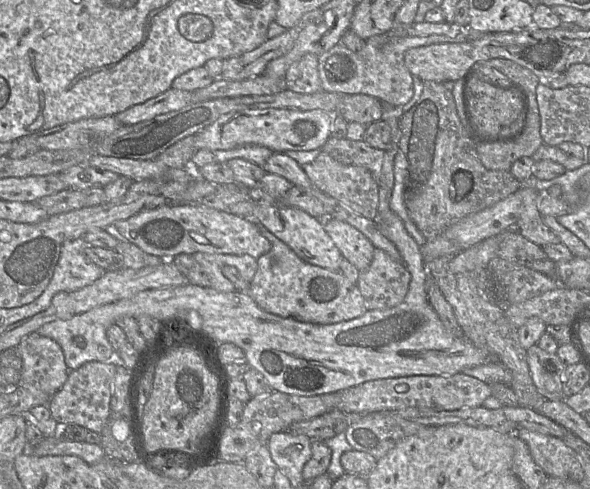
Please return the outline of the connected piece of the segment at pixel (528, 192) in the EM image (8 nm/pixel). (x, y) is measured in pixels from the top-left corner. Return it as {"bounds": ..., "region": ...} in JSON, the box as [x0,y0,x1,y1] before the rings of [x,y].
{"bounds":[514,188,560,246],"region":[[[521,188],[523,203],[514,229],[523,237],[539,246],[560,243],[557,235],[543,222],[537,208],[540,191],[534,188]]]}

